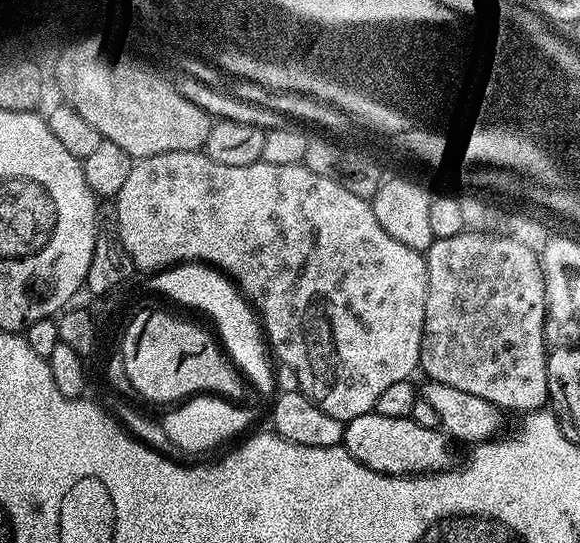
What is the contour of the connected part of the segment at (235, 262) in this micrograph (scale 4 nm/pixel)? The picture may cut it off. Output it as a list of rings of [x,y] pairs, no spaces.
[[[201,150],[201,151],[199,151],[199,152],[167,152],[167,153],[166,153],[166,154],[158,154],[158,155],[157,155],[157,156],[145,156],[145,157],[143,157],[143,158],[140,158],[140,159],[137,159],[137,160],[136,160],[136,161],[135,161],[135,163],[133,163],[133,165],[132,165],[132,169],[131,169],[131,170],[130,170],[130,178],[126,178],[126,182],[125,182],[125,184],[123,184],[123,185],[122,185],[122,190],[121,190],[121,191],[120,191],[120,193],[119,193],[119,194],[117,194],[117,195],[116,195],[116,197],[114,197],[114,203],[115,203],[115,206],[116,206],[116,213],[117,213],[117,214],[118,214],[118,230],[119,230],[119,231],[120,231],[120,237],[121,237],[121,238],[122,238],[122,246],[126,246],[126,254],[130,254],[130,258],[131,258],[131,259],[132,259],[132,266],[133,266],[133,269],[136,269],[136,270],[139,270],[139,271],[140,271],[140,268],[141,268],[141,270],[142,270],[142,271],[144,271],[144,272],[146,272],[146,273],[145,273],[145,274],[155,274],[155,273],[158,273],[158,272],[161,272],[161,271],[163,271],[163,270],[164,270],[164,269],[167,269],[167,268],[171,268],[171,267],[172,267],[172,266],[173,266],[173,265],[177,265],[177,264],[182,264],[182,263],[184,263],[184,262],[185,262],[185,261],[197,261],[197,262],[199,262],[199,263],[201,263],[201,264],[206,264],[206,265],[212,265],[212,266],[213,266],[213,267],[214,267],[214,268],[215,268],[215,269],[219,269],[219,270],[220,270],[220,272],[222,272],[222,273],[224,273],[224,271],[225,271],[225,270],[226,270],[226,269],[228,269],[228,268],[232,268],[232,272],[236,272],[236,276],[240,276],[240,280],[239,280],[239,281],[238,281],[238,283],[236,283],[236,287],[237,287],[237,288],[238,288],[238,289],[239,289],[239,290],[240,290],[240,292],[242,292],[242,293],[243,293],[243,296],[252,296],[252,300],[256,300],[256,304],[257,304],[257,305],[258,305],[258,306],[259,306],[259,308],[264,308],[264,324],[263,324],[263,326],[262,326],[262,329],[263,329],[263,335],[264,335],[264,336],[265,336],[265,337],[266,337],[266,340],[267,340],[267,343],[268,343],[268,344],[269,344],[269,345],[270,345],[270,348],[271,348],[271,351],[272,351],[272,352],[273,352],[273,353],[274,353],[274,356],[275,356],[275,352],[274,352],[274,351],[276,351],[276,356],[277,356],[277,358],[276,358],[276,356],[275,356],[275,359],[276,359],[276,360],[277,360],[277,361],[279,361],[279,363],[281,363],[281,364],[285,364],[285,365],[286,365],[286,366],[290,366],[290,368],[293,368],[293,369],[294,369],[294,371],[295,371],[295,373],[296,373],[296,374],[298,374],[298,382],[299,382],[299,383],[300,383],[300,389],[299,389],[299,391],[301,391],[301,392],[303,392],[303,393],[304,393],[304,395],[305,395],[305,396],[307,396],[307,397],[308,397],[308,399],[309,399],[309,400],[312,400],[312,401],[314,401],[314,403],[316,403],[316,404],[317,404],[317,405],[318,405],[318,406],[319,406],[319,407],[320,407],[320,408],[321,408],[321,409],[322,409],[322,410],[326,410],[326,414],[330,414],[330,415],[331,415],[331,416],[333,416],[333,417],[334,417],[334,418],[338,418],[338,419],[339,419],[339,420],[342,420],[342,421],[345,421],[345,422],[347,422],[347,421],[349,421],[349,420],[353,420],[353,419],[354,419],[354,418],[358,418],[358,417],[359,417],[359,416],[361,416],[361,415],[362,415],[362,414],[366,414],[366,413],[367,413],[367,412],[370,412],[370,411],[373,411],[373,409],[375,409],[375,407],[376,407],[376,403],[377,403],[377,402],[378,402],[378,398],[379,398],[379,396],[381,396],[381,395],[382,395],[382,393],[384,393],[384,391],[386,391],[386,390],[387,390],[387,389],[388,389],[388,387],[389,387],[389,386],[390,386],[390,385],[391,385],[391,384],[392,384],[392,383],[393,383],[393,382],[402,382],[402,381],[403,381],[403,380],[407,380],[407,379],[409,379],[409,377],[411,377],[411,376],[412,376],[412,375],[413,375],[413,374],[412,374],[412,373],[411,373],[411,372],[412,372],[412,371],[414,371],[414,370],[415,370],[415,371],[417,371],[417,369],[419,369],[419,368],[420,368],[420,347],[421,347],[421,346],[422,346],[422,338],[423,338],[423,337],[424,337],[424,319],[425,319],[425,318],[426,318],[426,294],[427,294],[427,293],[428,293],[428,275],[427,275],[427,274],[426,274],[426,262],[425,262],[425,261],[424,261],[424,257],[425,257],[425,253],[422,253],[422,252],[419,252],[419,251],[418,251],[418,250],[414,250],[414,249],[413,249],[413,248],[411,248],[411,247],[410,247],[410,246],[402,246],[402,242],[398,242],[398,238],[390,238],[390,234],[386,234],[386,230],[382,230],[382,226],[381,226],[381,225],[380,225],[380,223],[378,223],[378,218],[374,218],[374,210],[373,210],[373,209],[372,209],[372,206],[371,206],[371,203],[369,203],[369,201],[368,201],[368,200],[367,200],[367,199],[365,199],[365,197],[362,197],[362,196],[359,196],[359,195],[358,195],[358,194],[350,194],[350,190],[346,190],[346,186],[338,186],[338,182],[334,182],[334,181],[333,181],[333,180],[331,180],[331,179],[330,179],[330,178],[322,178],[322,174],[314,174],[314,170],[310,170],[310,169],[309,169],[309,168],[306,168],[306,167],[304,167],[304,165],[303,165],[303,164],[295,164],[295,165],[294,165],[294,166],[274,166],[274,165],[273,165],[273,164],[265,164],[265,163],[263,163],[263,162],[261,162],[261,163],[258,163],[258,164],[251,164],[251,165],[250,165],[250,166],[222,166],[222,162],[214,162],[214,158],[210,158],[210,157],[209,157],[209,156],[208,156],[208,154],[207,154],[207,151],[204,151],[204,150]]]

